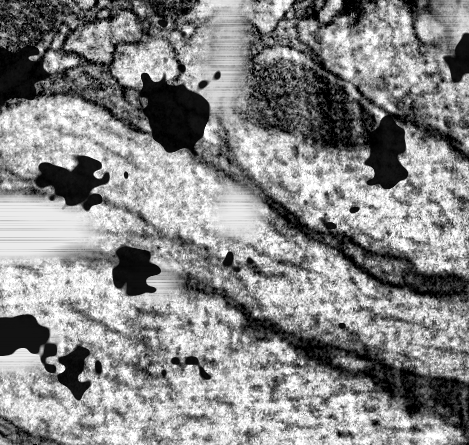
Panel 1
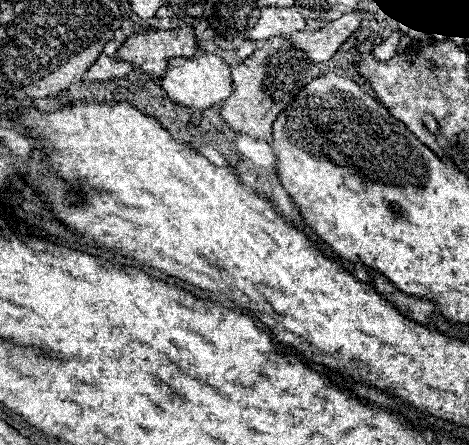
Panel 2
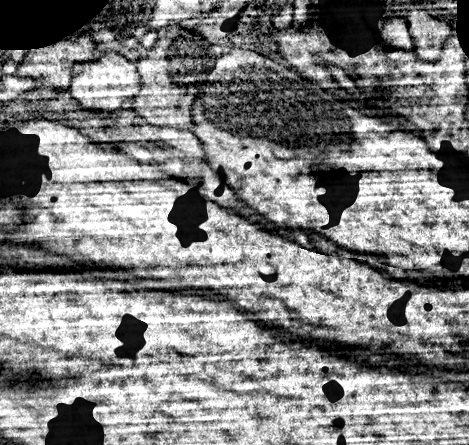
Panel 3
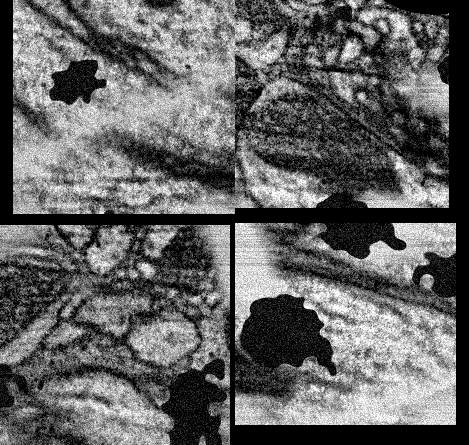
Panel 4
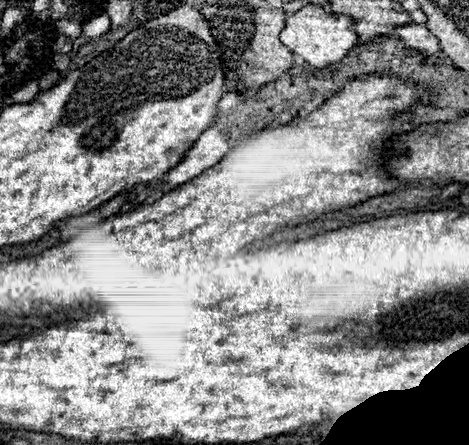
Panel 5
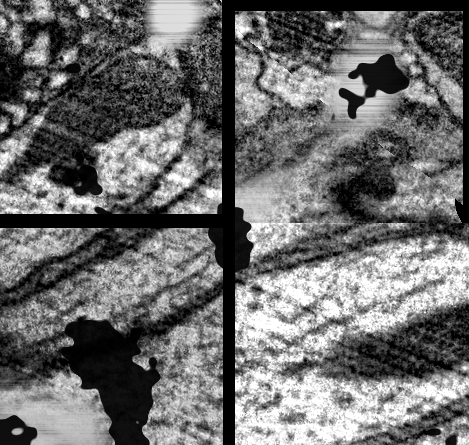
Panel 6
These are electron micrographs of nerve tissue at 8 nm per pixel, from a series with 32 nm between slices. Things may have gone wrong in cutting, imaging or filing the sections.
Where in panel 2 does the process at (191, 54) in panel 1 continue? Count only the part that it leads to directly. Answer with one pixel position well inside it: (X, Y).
(263, 85)

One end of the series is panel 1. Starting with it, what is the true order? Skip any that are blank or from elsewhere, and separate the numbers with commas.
1, 2, 3, 4, 5, 6

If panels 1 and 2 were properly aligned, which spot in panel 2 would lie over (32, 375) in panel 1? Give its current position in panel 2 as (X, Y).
(52, 375)

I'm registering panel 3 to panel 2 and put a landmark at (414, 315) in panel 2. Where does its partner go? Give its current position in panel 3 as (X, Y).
(390, 273)

